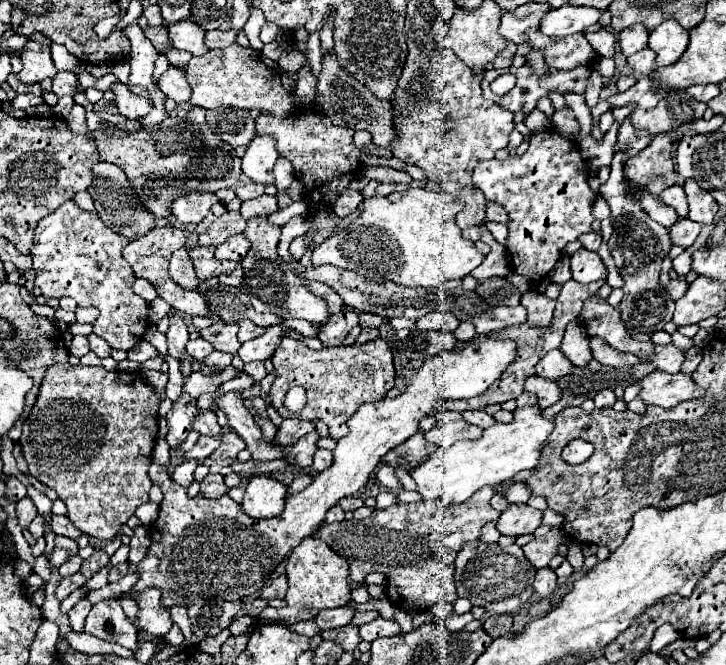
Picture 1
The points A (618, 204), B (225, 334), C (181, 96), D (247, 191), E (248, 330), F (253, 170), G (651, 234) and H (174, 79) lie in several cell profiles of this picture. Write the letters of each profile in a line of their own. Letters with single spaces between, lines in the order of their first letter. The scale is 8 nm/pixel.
A G
B
C H
D
E
F

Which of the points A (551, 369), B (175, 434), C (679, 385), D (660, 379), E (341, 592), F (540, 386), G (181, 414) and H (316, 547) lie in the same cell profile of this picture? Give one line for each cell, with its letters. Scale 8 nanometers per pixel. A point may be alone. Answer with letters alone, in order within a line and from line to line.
A
B G
C D
E H
F

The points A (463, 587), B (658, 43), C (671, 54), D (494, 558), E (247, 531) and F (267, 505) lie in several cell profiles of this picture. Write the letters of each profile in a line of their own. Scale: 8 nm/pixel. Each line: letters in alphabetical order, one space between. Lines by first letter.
A D
B C
E
F

